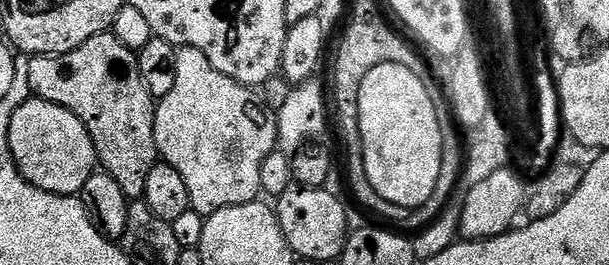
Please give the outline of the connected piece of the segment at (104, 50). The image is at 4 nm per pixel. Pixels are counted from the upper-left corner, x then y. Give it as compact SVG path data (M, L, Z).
M104 33L93 37L89 41L85 41L85 45L81 45L77 49L73 49L64 55L37 55L29 58L29 89L32 96L36 99L44 99L45 101L53 101L53 105L61 105L65 109L72 111L76 117L85 125L85 129L89 133L89 137L95 146L95 157L98 166L102 168L106 174L113 177L113 181L117 181L117 185L121 185L121 193L127 195L128 200L142 200L145 193L145 181L149 177L149 169L153 169L156 163L160 162L159 150L155 144L155 108L157 106L156 99L149 93L149 89L145 89L145 81L141 81L141 69L139 68L139 56L134 51L125 49L125 45L121 45L121 41L117 41L117 37L110 33Z

